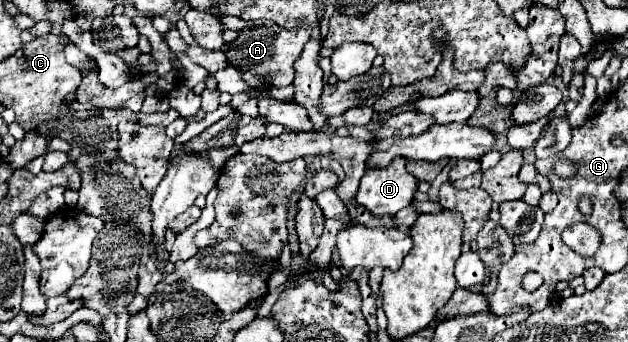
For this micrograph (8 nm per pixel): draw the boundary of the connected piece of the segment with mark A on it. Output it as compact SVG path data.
M257 20L253 26L239 30L235 42L225 46L225 56L227 56L227 64L237 68L239 72L255 72L259 80L267 80L267 84L275 88L283 88L293 82L293 62L299 58L305 42L307 40L299 38L297 32L287 32L287 28L277 28L275 24L271 24L271 20Z

